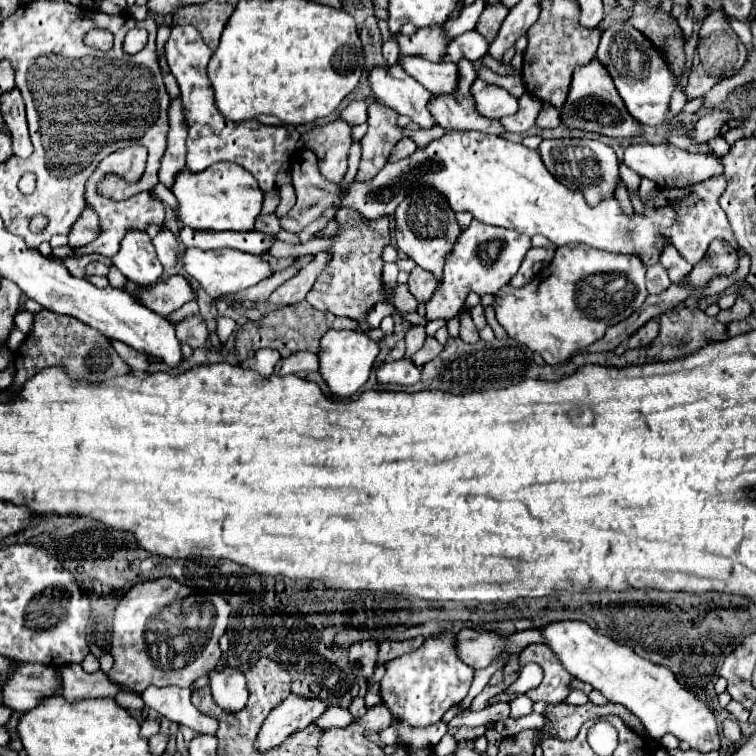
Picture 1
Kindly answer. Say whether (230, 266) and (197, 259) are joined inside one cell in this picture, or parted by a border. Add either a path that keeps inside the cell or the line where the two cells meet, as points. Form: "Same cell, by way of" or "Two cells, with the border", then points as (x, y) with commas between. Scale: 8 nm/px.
Same cell, by way of (214, 262)

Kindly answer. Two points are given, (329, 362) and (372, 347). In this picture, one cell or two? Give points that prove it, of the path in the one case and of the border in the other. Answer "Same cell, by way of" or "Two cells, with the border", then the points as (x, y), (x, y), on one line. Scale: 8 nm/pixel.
Same cell, by way of (332, 358), (348, 356)

